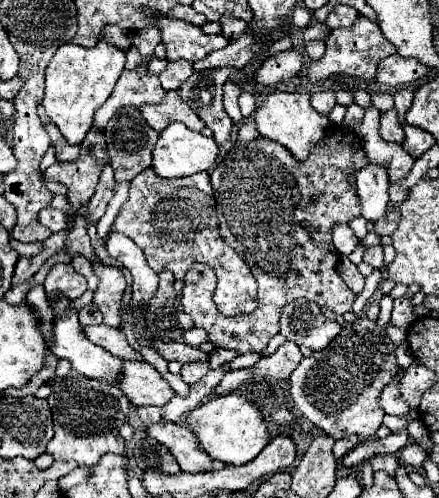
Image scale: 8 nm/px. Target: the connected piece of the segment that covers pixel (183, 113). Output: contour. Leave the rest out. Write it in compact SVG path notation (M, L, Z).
M175 90L167 92L163 104L141 106L141 112L143 112L147 124L151 128L155 128L157 132L163 132L175 120L183 122L187 128L197 130L197 132L201 132L205 128L205 122L185 102L179 100L179 96L177 96Z

